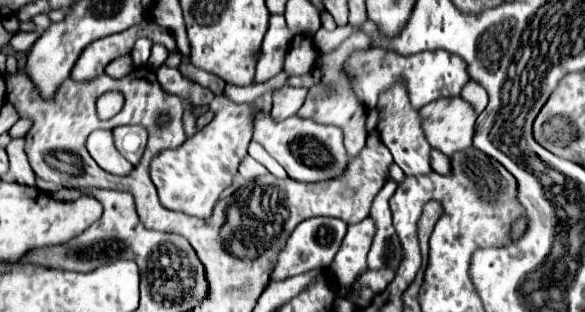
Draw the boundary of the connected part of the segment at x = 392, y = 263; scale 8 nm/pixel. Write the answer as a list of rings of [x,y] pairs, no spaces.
[[[390,179],[380,189],[380,193],[376,195],[371,205],[370,217],[375,220],[377,230],[367,255],[369,269],[382,268],[398,271],[398,267],[402,263],[402,243],[394,231],[392,213],[388,207],[388,201],[394,195],[396,187],[398,187],[398,183]]]

